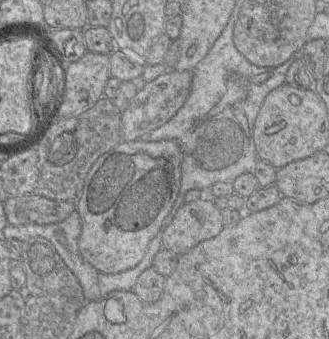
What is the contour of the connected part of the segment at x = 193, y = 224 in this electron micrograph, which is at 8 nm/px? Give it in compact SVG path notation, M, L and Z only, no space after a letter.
M213 201L184 203L162 235L162 249L182 255L223 229L222 213Z

